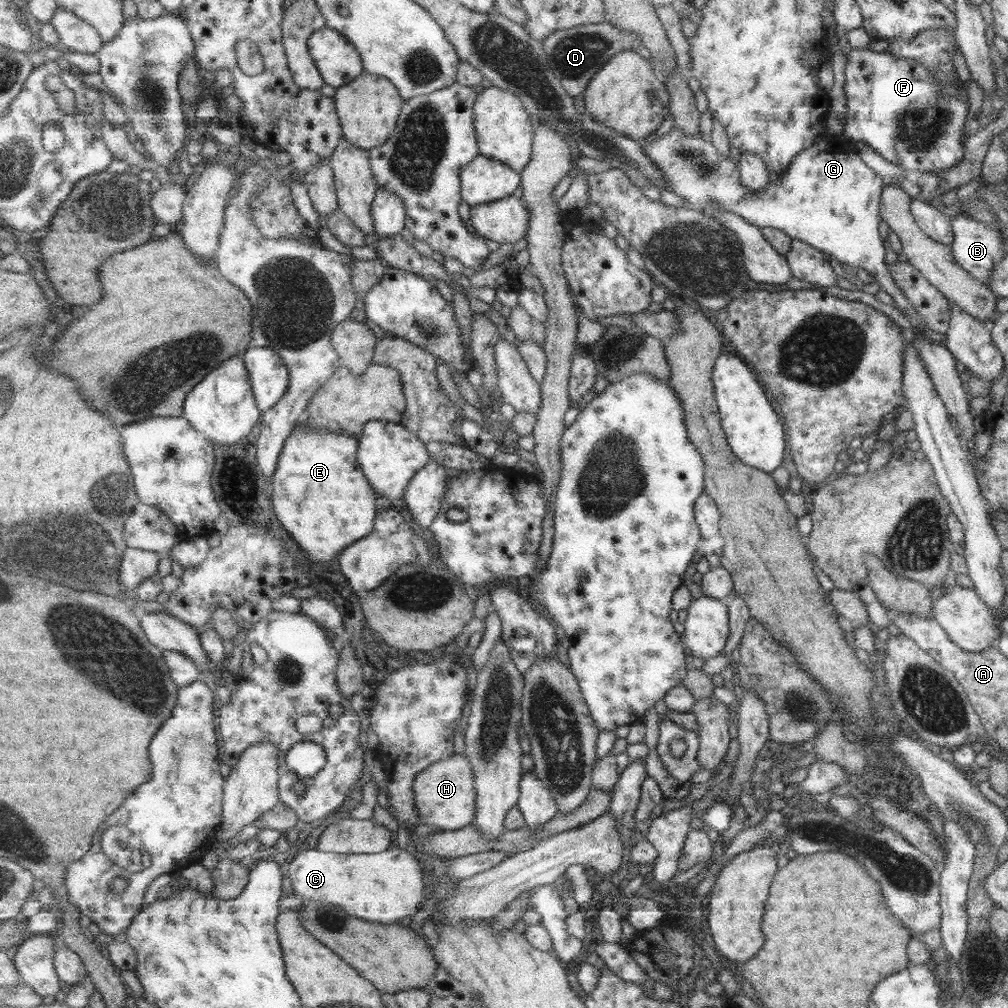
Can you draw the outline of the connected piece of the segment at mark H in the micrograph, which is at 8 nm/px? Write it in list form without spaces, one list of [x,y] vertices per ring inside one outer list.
[[[464,753],[441,760],[417,775],[414,782],[415,804],[421,823],[432,824],[443,831],[469,827],[478,807],[474,769]]]

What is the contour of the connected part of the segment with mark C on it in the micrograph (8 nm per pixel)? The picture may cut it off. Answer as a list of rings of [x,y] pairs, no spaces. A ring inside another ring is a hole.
[[[391,846],[379,854],[339,854],[322,849],[303,849],[289,864],[289,879],[292,889],[303,900],[327,900],[339,904],[347,914],[372,923],[395,924],[407,916],[415,916],[425,898],[425,880],[419,860],[407,850]]]

